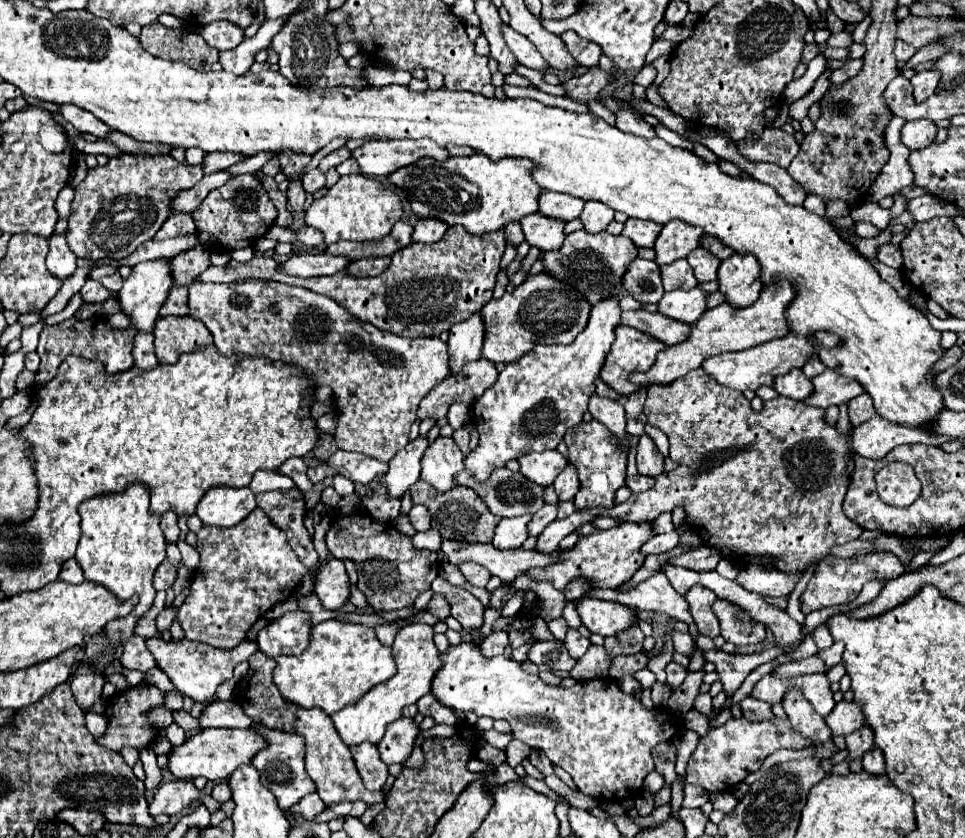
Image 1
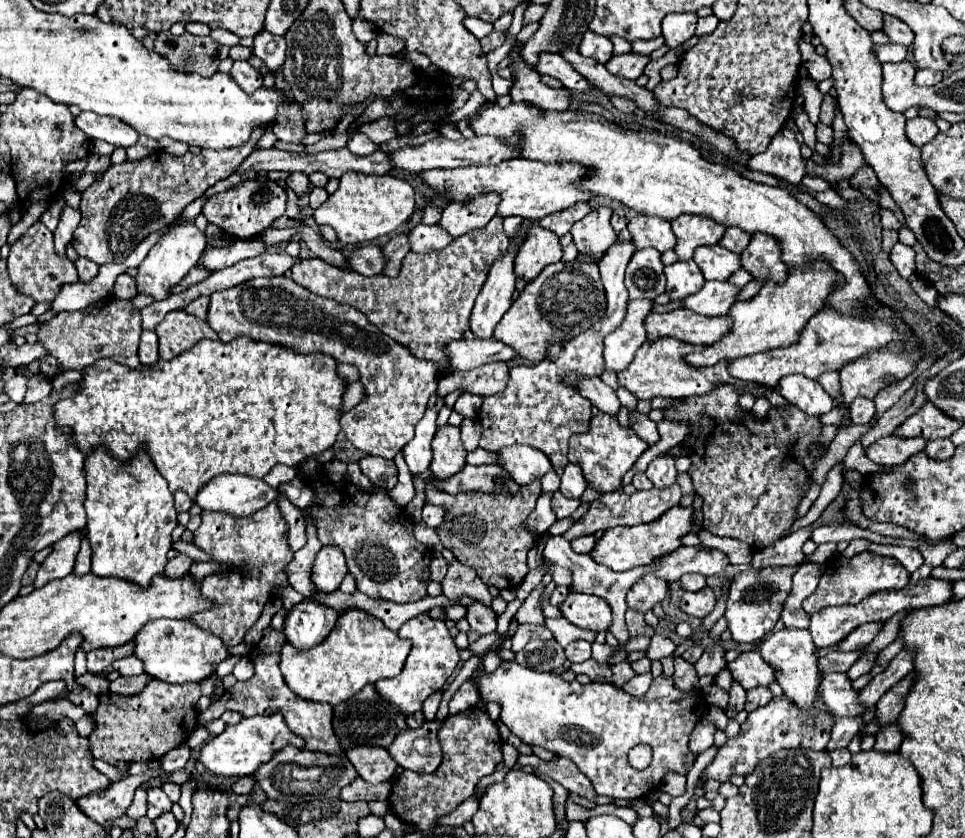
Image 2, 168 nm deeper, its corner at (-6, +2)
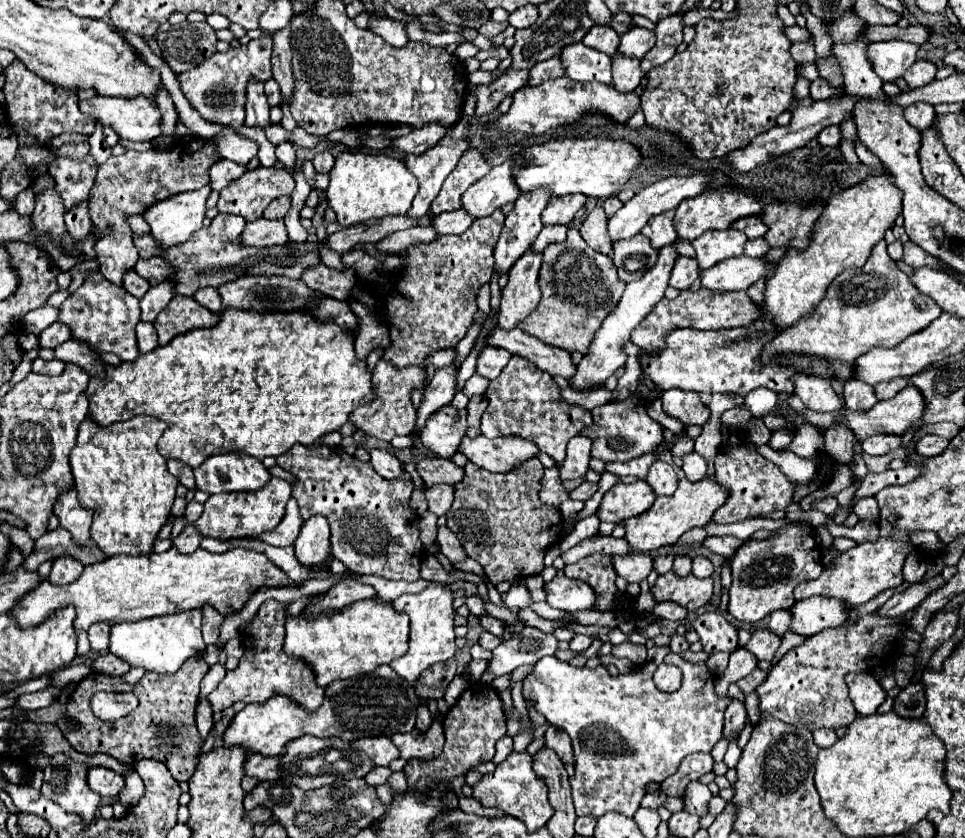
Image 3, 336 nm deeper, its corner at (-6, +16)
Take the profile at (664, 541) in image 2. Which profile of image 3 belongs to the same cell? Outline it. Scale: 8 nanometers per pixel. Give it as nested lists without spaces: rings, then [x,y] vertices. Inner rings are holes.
[[[706,476],[698,482],[690,482],[682,478],[678,482],[678,490],[672,496],[660,496],[652,504],[652,508],[632,520],[626,520],[626,542],[634,552],[650,552],[660,546],[676,544],[678,538],[696,526],[706,526],[712,522],[712,514],[726,502],[728,490],[716,482],[714,476]]]

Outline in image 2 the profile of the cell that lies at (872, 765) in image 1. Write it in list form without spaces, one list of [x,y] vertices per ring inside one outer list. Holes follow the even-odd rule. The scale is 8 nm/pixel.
[[[890,724],[876,734],[874,748],[876,748],[876,752],[898,752],[900,742],[902,742],[900,728],[896,724]]]

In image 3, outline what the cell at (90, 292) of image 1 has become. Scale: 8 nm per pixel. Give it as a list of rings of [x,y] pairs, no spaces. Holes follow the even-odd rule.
[[[88,200],[72,206],[66,212],[66,228],[74,240],[82,240],[92,230],[92,220],[88,216]]]

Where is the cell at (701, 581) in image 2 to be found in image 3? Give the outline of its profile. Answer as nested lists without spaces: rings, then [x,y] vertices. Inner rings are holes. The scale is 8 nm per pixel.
[[[696,556],[694,558],[694,564],[692,564],[692,574],[694,576],[708,578],[708,576],[712,576],[712,572],[714,572],[714,566],[712,566],[710,558],[706,558],[706,556]]]

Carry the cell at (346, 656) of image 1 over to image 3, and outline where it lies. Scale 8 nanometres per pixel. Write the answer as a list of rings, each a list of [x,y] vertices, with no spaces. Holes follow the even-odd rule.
[[[380,598],[360,600],[340,612],[326,612],[316,618],[306,618],[304,614],[288,616],[284,652],[306,660],[316,674],[318,686],[326,688],[334,680],[372,672],[372,668],[404,656],[408,648],[408,626],[408,616],[396,612],[392,602],[382,602]]]

